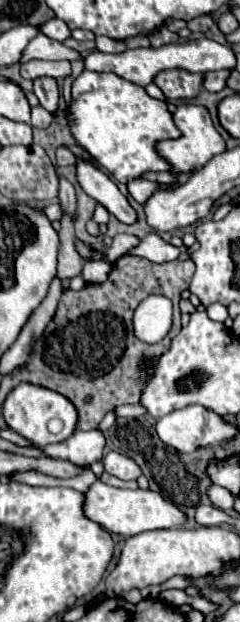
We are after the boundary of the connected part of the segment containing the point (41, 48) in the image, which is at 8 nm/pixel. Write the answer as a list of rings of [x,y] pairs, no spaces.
[[[39,33],[35,39],[31,39],[31,43],[25,47],[21,61],[19,63],[27,63],[31,59],[51,59],[51,61],[61,61],[61,59],[81,59],[81,55],[69,47],[65,47],[59,41],[53,41],[49,37],[45,37],[43,33]]]

